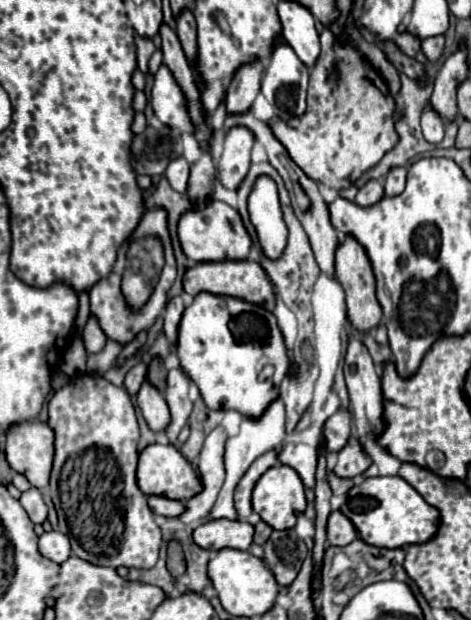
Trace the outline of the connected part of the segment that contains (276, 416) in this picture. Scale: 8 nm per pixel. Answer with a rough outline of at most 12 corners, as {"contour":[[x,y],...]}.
{"contour":[[282,399],[226,441],[226,481],[212,519],[238,519],[232,493],[246,469],[286,439]]}

